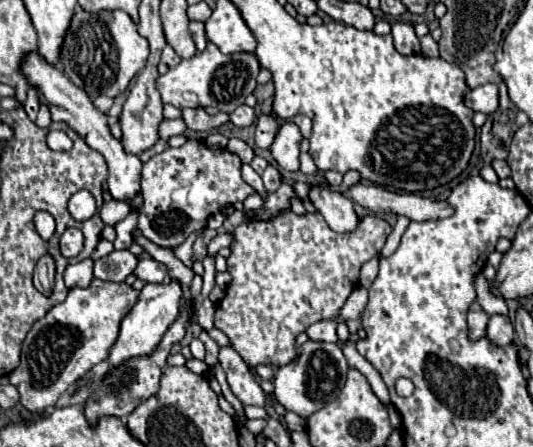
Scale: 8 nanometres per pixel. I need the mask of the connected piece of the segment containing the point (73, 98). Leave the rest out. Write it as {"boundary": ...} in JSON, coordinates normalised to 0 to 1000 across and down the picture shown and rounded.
{"boundary":[[[54,119],[43,136],[43,163],[54,181],[54,190],[69,190],[73,195],[73,221],[77,230],[84,230],[92,244],[96,244],[96,262],[99,271],[122,271],[137,293],[144,293],[159,320],[186,338],[201,369],[205,369],[205,400],[201,400],[201,414],[205,414],[205,432],[212,445],[220,450],[231,450],[246,463],[242,481],[235,490],[227,490],[220,503],[216,503],[216,517],[220,517],[220,535],[216,535],[216,557],[242,557],[246,544],[250,544],[250,530],[257,521],[257,463],[250,463],[250,445],[253,436],[265,432],[265,374],[268,365],[261,360],[257,347],[246,347],[231,333],[231,324],[208,302],[208,289],[205,289],[205,271],[201,271],[201,257],[189,253],[174,226],[167,221],[163,208],[156,208],[156,199],[148,199],[144,190],[137,190],[122,163],[111,154],[111,150],[96,150],[92,141],[84,141],[84,132],[77,132],[69,119]]]}

